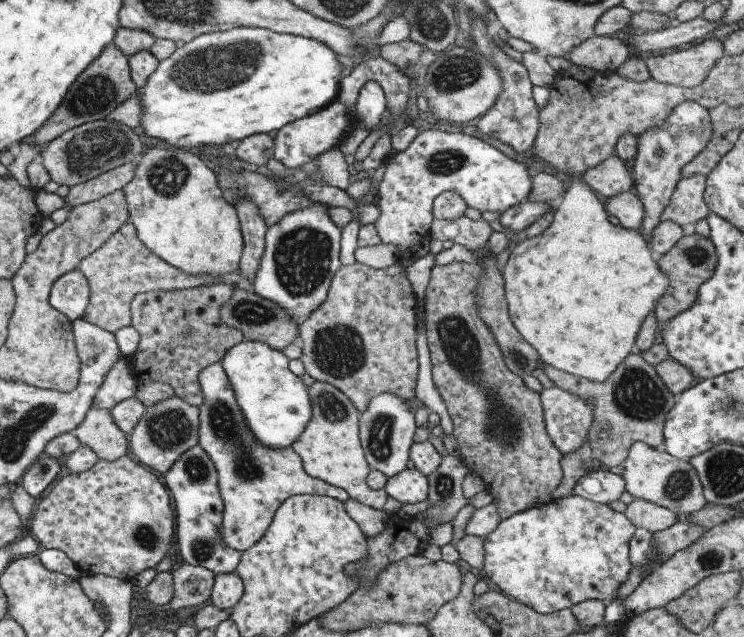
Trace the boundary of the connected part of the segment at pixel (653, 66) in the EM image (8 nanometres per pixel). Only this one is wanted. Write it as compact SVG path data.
M711 37L685 50L650 55L644 60L650 79L657 83L691 88L701 83L724 51L721 42Z

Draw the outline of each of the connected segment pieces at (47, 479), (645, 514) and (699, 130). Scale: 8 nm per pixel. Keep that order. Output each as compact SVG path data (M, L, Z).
M40 455L24 474L20 477L19 485L31 496L37 500L41 496L41 492L55 480L60 470L61 460Z
M634 499L626 506L623 516L635 528L644 528L649 532L669 528L677 520L676 513L643 499Z
M692 101L681 102L673 106L665 122L655 128L647 128L637 138L635 162L630 168L635 195L643 204L643 220L640 234L649 243L651 230L660 222L661 212L667 206L675 186L680 180L681 168L684 168L707 144L711 136L711 122L707 110Z

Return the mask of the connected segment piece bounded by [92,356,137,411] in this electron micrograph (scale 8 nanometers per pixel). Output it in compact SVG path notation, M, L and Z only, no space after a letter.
M123 356L119 357L113 368L105 374L92 401L95 410L109 411L120 401L135 396L137 382L129 376L126 360L127 358Z

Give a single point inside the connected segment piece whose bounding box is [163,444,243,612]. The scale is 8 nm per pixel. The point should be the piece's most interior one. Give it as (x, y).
(192, 481)

